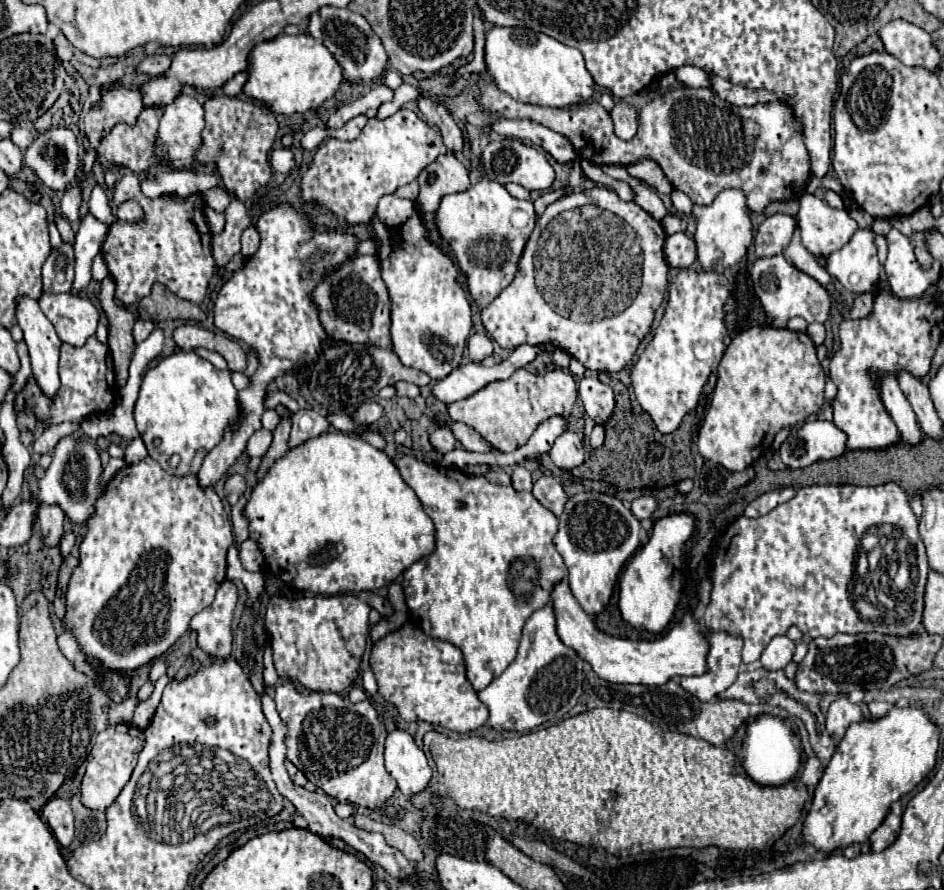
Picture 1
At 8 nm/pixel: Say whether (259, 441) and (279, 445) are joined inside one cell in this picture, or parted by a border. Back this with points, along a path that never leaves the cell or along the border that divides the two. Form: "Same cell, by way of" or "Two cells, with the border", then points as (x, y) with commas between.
Two cells, with the border (262, 458), (262, 456), (264, 456), (264, 454), (267, 452), (267, 449), (270, 447), (270, 444), (272, 443), (273, 434), (271, 432)

